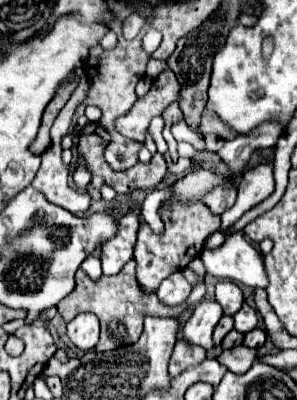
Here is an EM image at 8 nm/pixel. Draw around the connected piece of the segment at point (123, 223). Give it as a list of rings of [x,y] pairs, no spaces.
[[[134,209],[132,213],[124,215],[120,219],[120,231],[118,237],[112,237],[110,241],[106,241],[106,245],[102,245],[102,271],[104,275],[116,275],[122,271],[122,267],[132,259],[134,253],[134,245],[138,239],[138,209]]]

